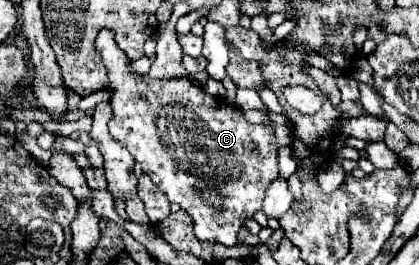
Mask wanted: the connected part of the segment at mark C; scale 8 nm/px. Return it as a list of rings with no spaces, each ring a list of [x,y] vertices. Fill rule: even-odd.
[[[102,29],[96,37],[96,51],[100,53],[104,67],[108,69],[108,87],[112,89],[112,109],[114,117],[108,123],[110,133],[116,141],[120,141],[132,157],[142,165],[144,173],[152,177],[152,181],[168,195],[170,201],[178,203],[192,219],[194,233],[202,241],[222,243],[226,247],[234,247],[238,243],[238,229],[242,225],[242,217],[252,217],[262,209],[262,201],[266,197],[266,189],[270,181],[278,177],[276,163],[276,135],[268,125],[252,125],[244,119],[244,113],[230,105],[226,99],[214,99],[202,87],[194,85],[188,77],[176,79],[150,79],[146,75],[138,75],[130,69],[126,53],[116,45],[114,33],[110,29]],[[202,191],[218,191],[224,195],[220,207],[210,207],[202,201]]]

